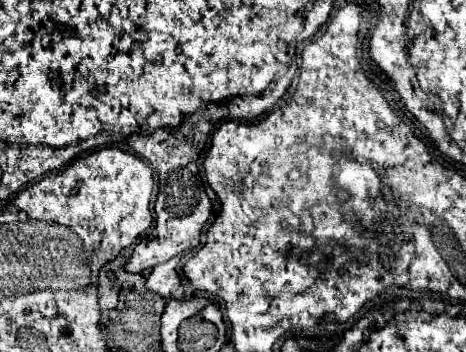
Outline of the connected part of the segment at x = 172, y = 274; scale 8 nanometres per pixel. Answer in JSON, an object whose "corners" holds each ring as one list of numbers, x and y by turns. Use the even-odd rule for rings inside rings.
{"corners":[[180,253,180,257,174,257,166,263,156,265,156,269,150,273,150,277,146,281,148,289,158,293,164,299,182,299,184,287,182,287,182,279,178,275,178,267,180,267,182,257,184,257,184,253]]}

